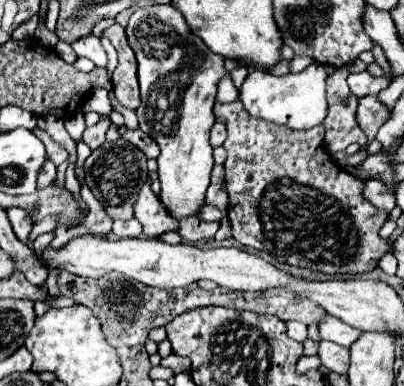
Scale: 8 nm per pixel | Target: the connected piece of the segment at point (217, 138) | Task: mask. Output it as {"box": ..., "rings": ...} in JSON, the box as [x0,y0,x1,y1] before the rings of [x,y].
{"box":[209,123,227,147],"rings":[[[215,123],[213,129],[211,129],[211,139],[209,139],[211,147],[221,147],[223,141],[225,141],[225,137],[227,137],[225,125],[223,125],[223,123]]]}

